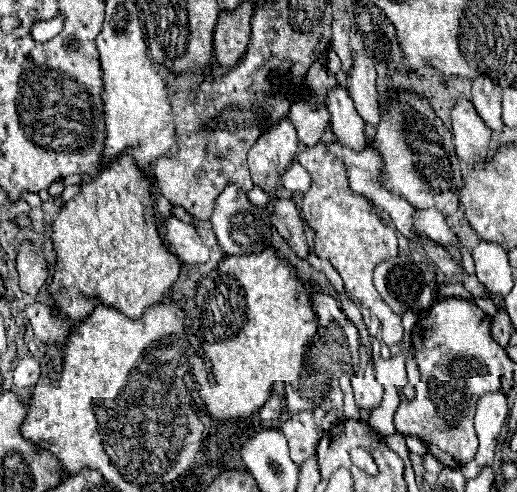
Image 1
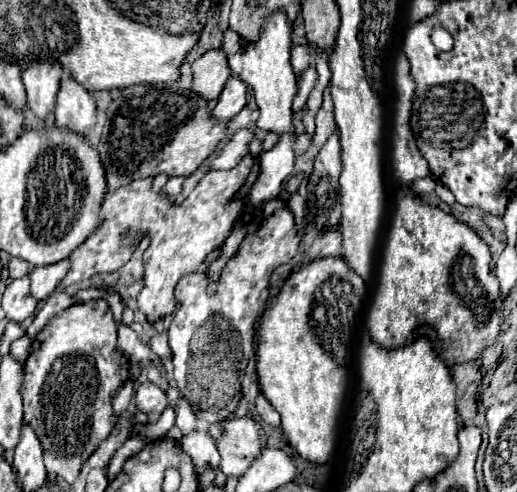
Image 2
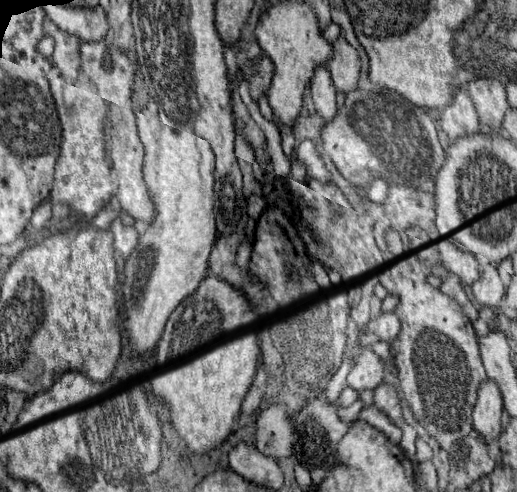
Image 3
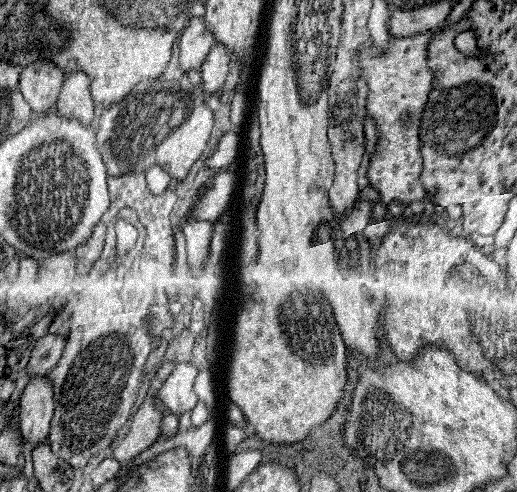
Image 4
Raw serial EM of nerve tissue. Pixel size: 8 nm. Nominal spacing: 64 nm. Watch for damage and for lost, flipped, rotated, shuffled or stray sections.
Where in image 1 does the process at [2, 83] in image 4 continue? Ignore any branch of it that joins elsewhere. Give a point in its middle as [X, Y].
[513, 112]

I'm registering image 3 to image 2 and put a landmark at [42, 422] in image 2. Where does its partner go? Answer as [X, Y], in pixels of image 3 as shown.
[469, 394]

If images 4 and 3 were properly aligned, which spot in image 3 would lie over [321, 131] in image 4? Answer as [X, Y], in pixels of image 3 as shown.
[149, 145]

